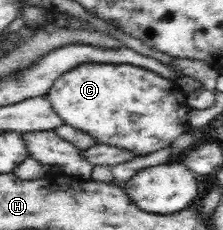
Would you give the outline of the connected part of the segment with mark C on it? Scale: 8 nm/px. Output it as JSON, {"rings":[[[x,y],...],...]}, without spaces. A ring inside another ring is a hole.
{"rings":[[[107,62],[81,64],[77,67],[73,67],[73,69],[69,69],[69,71],[65,71],[65,73],[62,73],[57,77],[57,79],[55,79],[55,83],[50,87],[47,94],[48,100],[51,102],[53,109],[59,114],[60,119],[62,119],[65,124],[70,125],[75,129],[80,129],[80,131],[88,133],[91,137],[96,137],[101,144],[111,145],[121,149],[128,149],[128,151],[132,151],[137,155],[146,155],[147,153],[153,153],[155,151],[159,151],[159,149],[170,146],[171,143],[173,143],[180,135],[183,135],[183,133],[185,133],[189,128],[188,112],[190,108],[186,101],[186,94],[183,90],[179,88],[174,80],[167,79],[154,71],[137,65],[123,64],[122,62],[115,64]]]}

